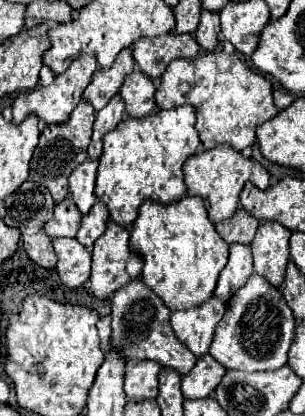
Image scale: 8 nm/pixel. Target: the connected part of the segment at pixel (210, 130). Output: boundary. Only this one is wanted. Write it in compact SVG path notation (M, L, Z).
M224 51L202 53L194 59L176 59L166 67L156 89L156 105L172 109L184 103L196 107L196 129L206 149L216 143L228 143L236 151L242 151L256 141L256 127L278 113L272 99L272 83L246 67L236 53Z

